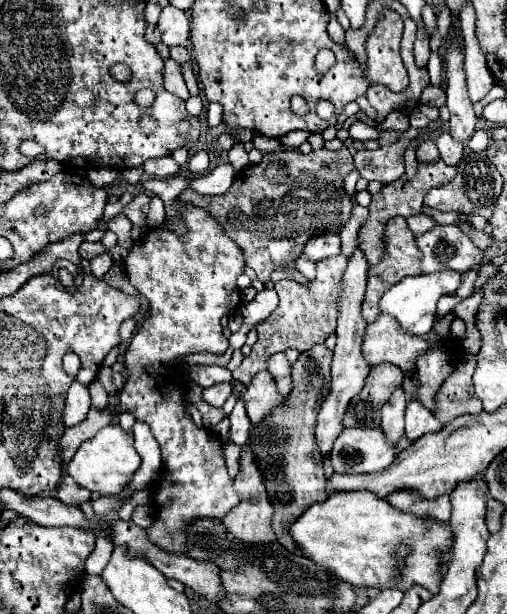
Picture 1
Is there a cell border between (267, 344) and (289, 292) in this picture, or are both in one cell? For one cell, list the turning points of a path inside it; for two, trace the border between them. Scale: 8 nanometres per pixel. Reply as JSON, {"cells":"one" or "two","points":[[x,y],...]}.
{"cells":"one","points":[[267,338]]}

